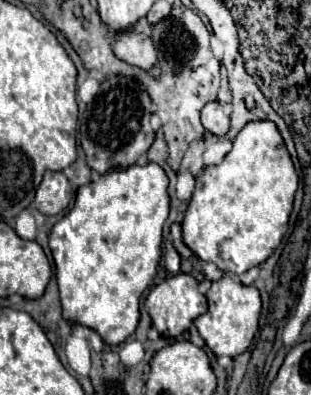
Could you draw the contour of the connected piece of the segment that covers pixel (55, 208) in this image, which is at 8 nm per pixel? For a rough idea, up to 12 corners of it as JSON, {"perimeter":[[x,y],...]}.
{"perimeter":[[45,171],[35,207],[45,215],[67,209],[73,189],[61,171]]}

